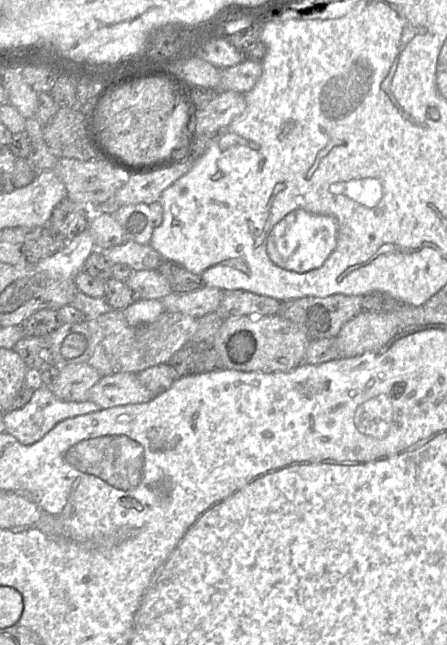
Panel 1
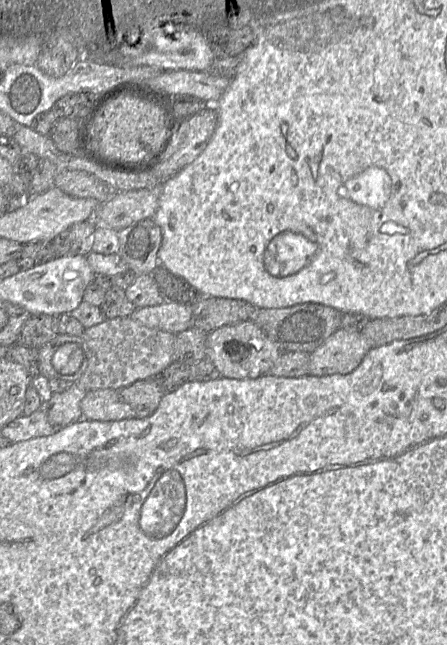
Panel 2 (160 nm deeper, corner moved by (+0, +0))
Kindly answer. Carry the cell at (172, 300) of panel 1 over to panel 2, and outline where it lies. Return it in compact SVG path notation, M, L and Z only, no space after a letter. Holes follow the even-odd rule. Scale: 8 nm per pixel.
M167 302L155 306L137 308L130 316L149 328L178 334L193 324L191 305Z

